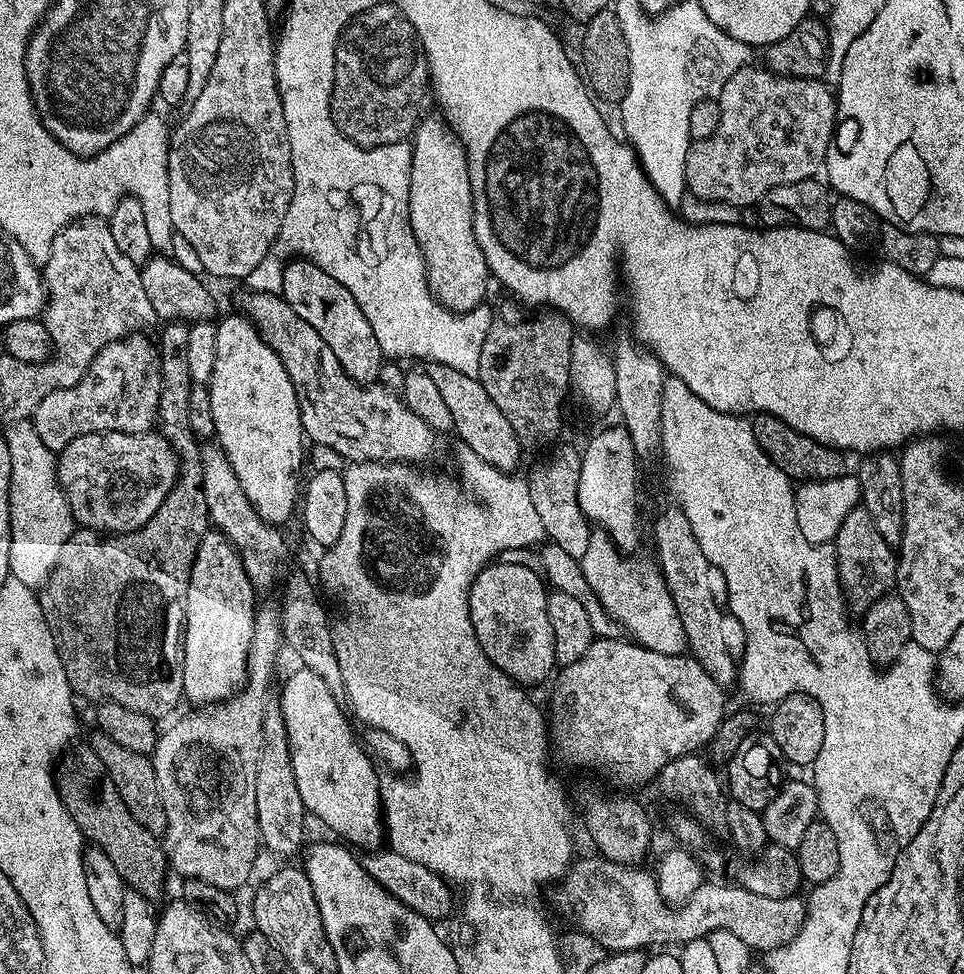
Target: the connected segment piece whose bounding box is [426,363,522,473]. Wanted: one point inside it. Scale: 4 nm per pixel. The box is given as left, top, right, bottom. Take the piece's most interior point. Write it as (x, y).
(477, 420)

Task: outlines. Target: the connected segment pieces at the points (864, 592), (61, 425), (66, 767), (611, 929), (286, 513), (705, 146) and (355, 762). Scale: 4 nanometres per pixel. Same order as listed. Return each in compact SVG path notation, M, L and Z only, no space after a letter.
M863 506L846 514L842 526L838 526L834 547L840 591L844 593L844 599L849 605L857 604L857 609L863 610L895 589L897 553L893 545L888 544L882 534L878 534L874 518L870 518Z
M143 331L133 332L130 336L123 336L121 340L115 340L106 346L94 358L94 362L90 366L90 370L86 370L86 374L74 386L70 386L66 390L54 390L54 394L46 394L46 398L42 398L42 402L38 402L38 406L33 410L30 417L34 430L38 430L38 438L42 438L42 442L46 447L59 454L64 447L70 442L74 442L74 438L82 438L84 434L94 434L95 432L125 432L126 434L138 434L139 432L149 431L157 423L158 417L156 411L160 405L160 357L158 355L157 345Z
M90 746L84 748L69 747L60 757L55 769L56 789L60 791L62 802L74 818L78 830L91 847L97 848L118 870L131 891L155 901L156 895L164 888L164 875L169 875L170 865L161 841L130 810L126 810L126 802L122 802L122 794L118 794L118 786L110 782L110 774L106 766L102 766L102 758L94 754Z
M577 859L560 877L555 885L556 904L579 931L590 934L609 953L639 952L648 950L651 944L683 946L691 940L705 939L711 932L726 930L742 938L753 953L767 954L788 944L804 921L805 901L799 895L765 898L763 894L750 894L736 882L705 882L690 898L673 906L662 898L651 871L639 872L636 866L595 859Z
M243 314L235 315L236 316L228 316L224 321L219 321L219 323L216 324L218 342L216 343L214 370L212 371L212 379L209 380L206 385L210 396L211 409L213 410L214 426L216 427L214 436L220 448L226 454L230 466L234 466L234 474L238 474L238 482L242 482L242 490L246 490L246 498L250 498L250 506L254 506L254 510L258 510L258 514L267 524L284 526L284 523L291 518L292 511L294 511L295 508L297 511L298 497L302 492L300 467L304 464L304 444L306 445L306 437L304 434L304 427L302 426L302 418L300 417L298 398L294 390L294 382L290 382L290 374L286 374L286 366L282 366L282 358L278 358L278 354L274 354L274 350L270 350L270 346L260 337L260 332L250 323L247 316Z
M767 67L739 68L722 86L718 101L721 117L712 137L695 141L686 154L684 183L699 200L713 200L741 210L759 205L760 199L774 186L811 180L824 166L828 147L836 134L836 97L823 79L807 80L801 76L777 76Z
M303 666L297 669L297 672L289 674L288 681L280 692L278 707L286 722L286 738L290 746L290 762L294 766L294 779L298 782L298 794L302 794L305 809L311 815L313 812L336 835L333 837L357 849L379 849L386 833L382 811L382 784L380 788L380 780L376 777L377 765L358 736L352 733L353 721L342 707L341 701L330 690L330 686L326 686L326 682L322 682L322 678L314 674L314 670Z

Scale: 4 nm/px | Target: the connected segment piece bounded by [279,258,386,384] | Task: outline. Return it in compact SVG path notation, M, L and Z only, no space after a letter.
M303 258L289 259L282 274L282 290L279 295L298 314L298 318L310 322L314 330L318 330L334 353L334 358L359 384L375 384L380 378L380 367L386 363L386 357L378 346L378 338L374 338L374 330L370 330L370 322L366 322L366 314L362 314L362 306L354 302L354 294L342 286L342 282L330 278L326 270L314 266L314 262Z

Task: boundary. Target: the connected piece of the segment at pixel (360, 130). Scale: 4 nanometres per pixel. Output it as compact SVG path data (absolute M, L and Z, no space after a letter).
M377 2L349 20L340 35L336 47L336 65L334 66L334 86L330 98L330 110L338 130L363 148L403 144L415 133L416 125L421 119L420 103L424 92L429 91L428 59L420 44L414 26L400 13L395 2Z

